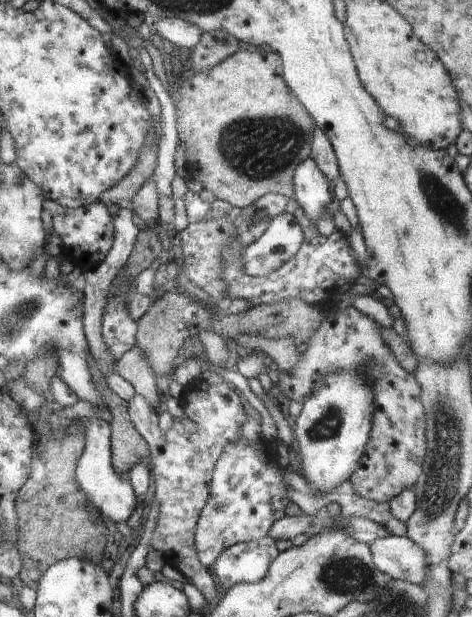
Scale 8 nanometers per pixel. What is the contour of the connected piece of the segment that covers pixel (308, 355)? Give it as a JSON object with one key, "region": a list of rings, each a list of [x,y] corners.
{"region":[[[353,306],[348,308],[335,308],[331,312],[332,318],[324,320],[316,334],[308,340],[308,347],[301,352],[299,362],[290,371],[283,371],[279,375],[277,386],[281,390],[280,402],[288,403],[291,400],[303,404],[317,393],[318,388],[322,386],[322,378],[325,373],[334,372],[334,370],[358,370],[370,374],[375,384],[375,405],[377,410],[373,414],[373,430],[369,438],[369,444],[365,450],[364,457],[360,462],[357,471],[350,478],[354,484],[354,490],[366,500],[374,502],[389,502],[398,494],[414,488],[426,458],[427,440],[425,437],[425,406],[421,398],[421,385],[417,381],[416,375],[410,373],[397,361],[392,348],[384,339],[384,332],[381,326],[362,312],[358,312]]]}

